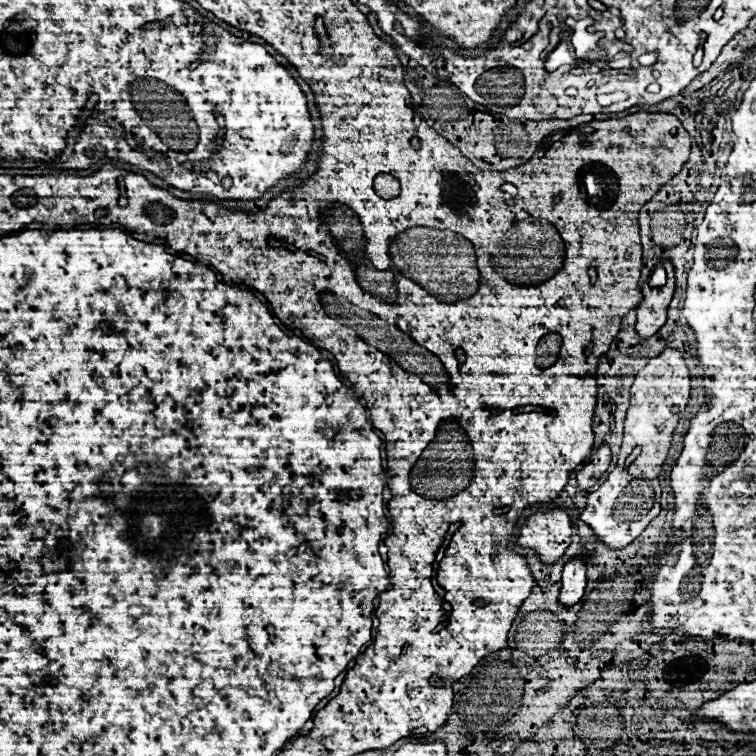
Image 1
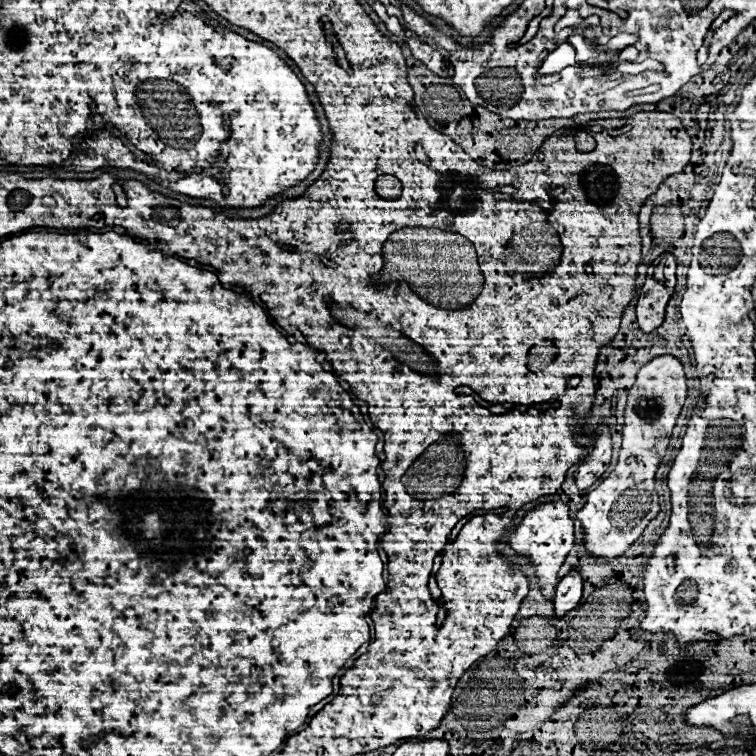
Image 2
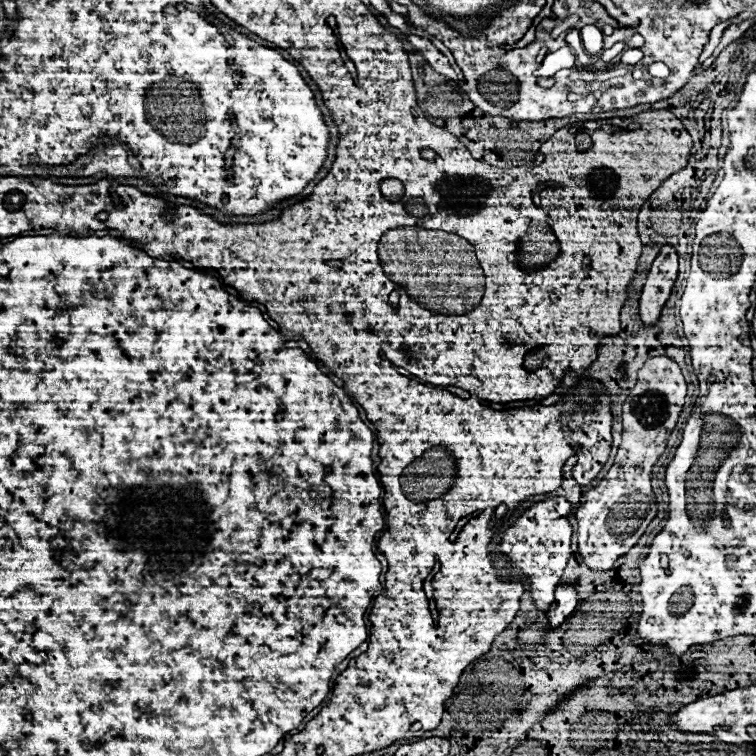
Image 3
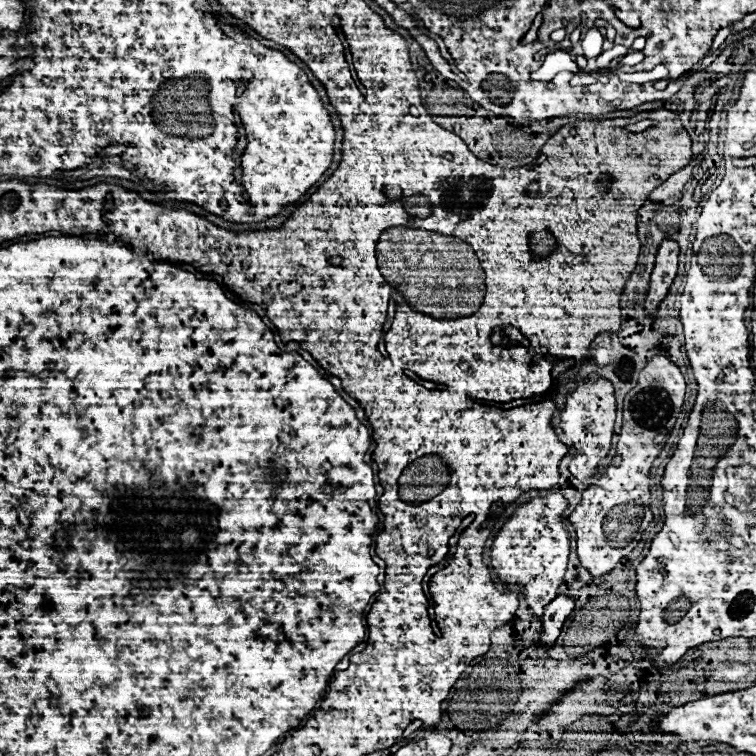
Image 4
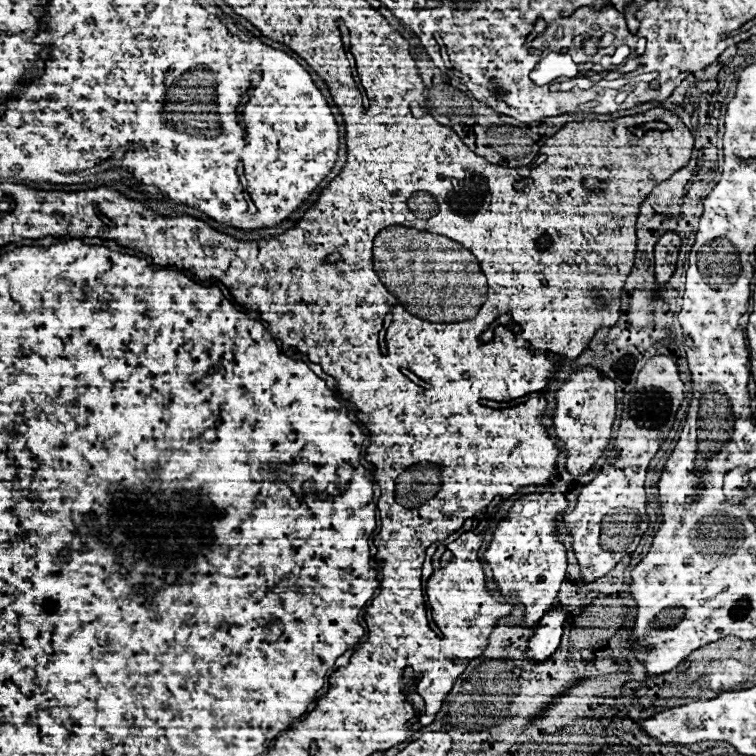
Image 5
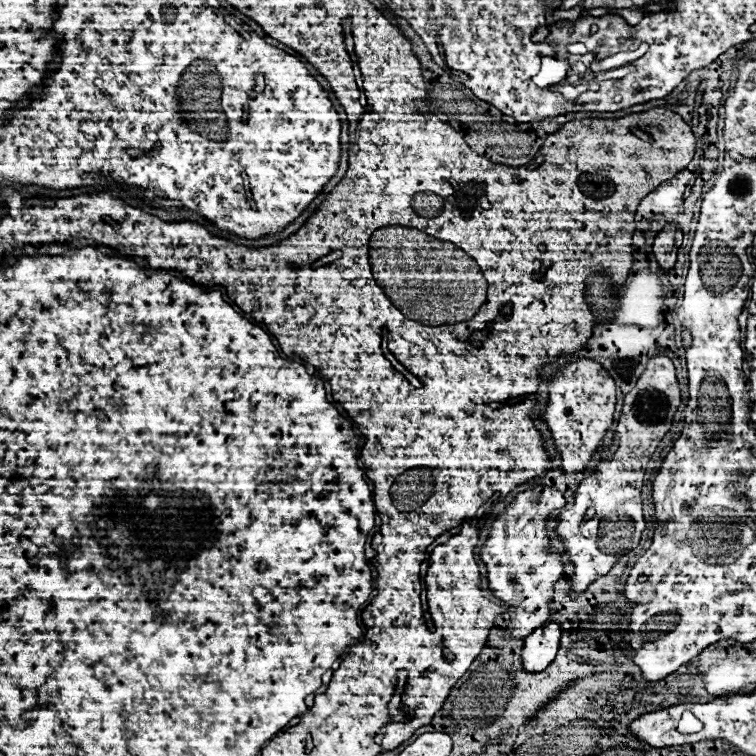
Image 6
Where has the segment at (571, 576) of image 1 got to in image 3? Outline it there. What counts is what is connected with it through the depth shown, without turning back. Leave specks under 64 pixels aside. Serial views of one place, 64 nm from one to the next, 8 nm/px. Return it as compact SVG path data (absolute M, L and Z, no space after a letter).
M558 584L556 600L550 604L550 610L548 610L548 624L552 628L560 626L576 610L576 604L578 604L576 586L574 584Z

